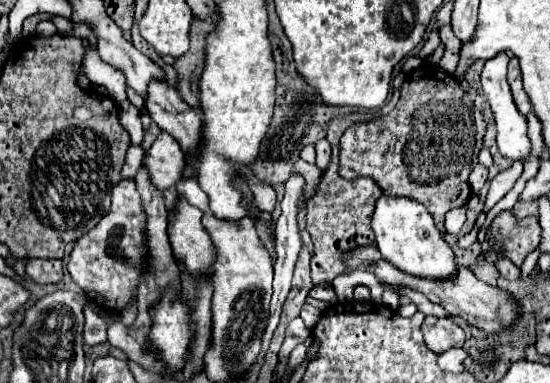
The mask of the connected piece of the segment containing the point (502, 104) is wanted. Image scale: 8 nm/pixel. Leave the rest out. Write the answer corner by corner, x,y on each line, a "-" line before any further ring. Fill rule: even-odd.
504,52
486,60
486,64
482,68
482,88
484,88
484,94
488,98
488,104
492,108
494,122
496,122
496,128
498,128
496,142
498,142
500,154
510,162
522,162
524,164
530,156
530,150
532,150
532,144
530,144
530,138
528,138
528,120
526,120
526,116
522,116
518,112
518,108
512,100
512,92
510,92
510,86
508,86
508,80
506,80
506,68
508,68
508,56

